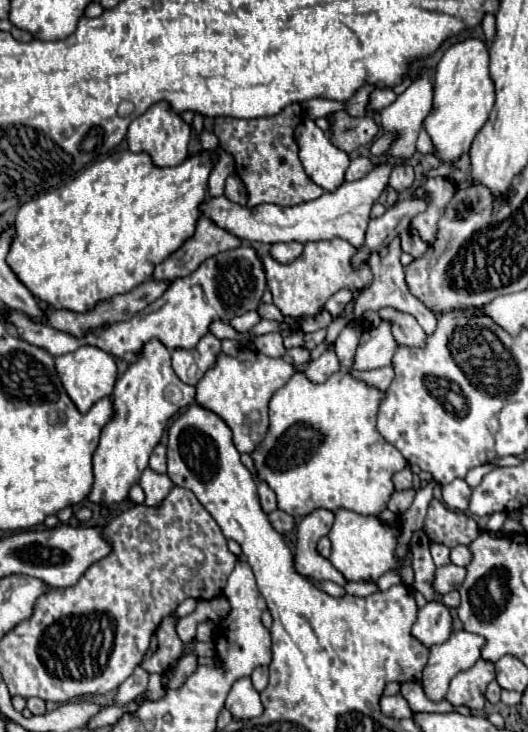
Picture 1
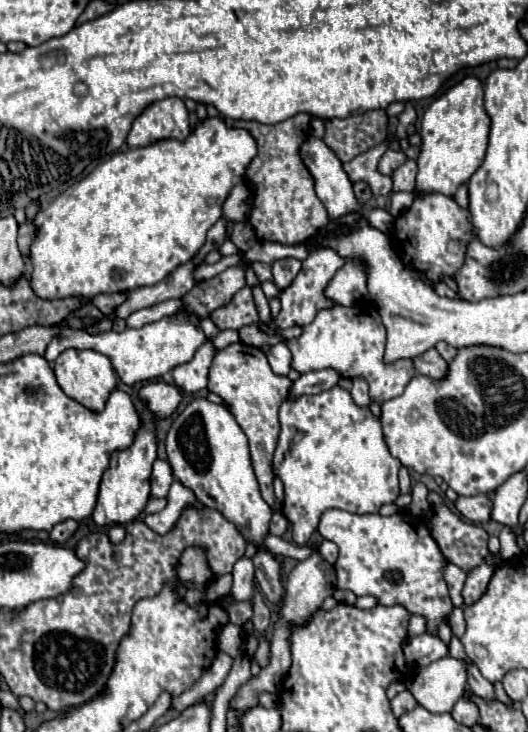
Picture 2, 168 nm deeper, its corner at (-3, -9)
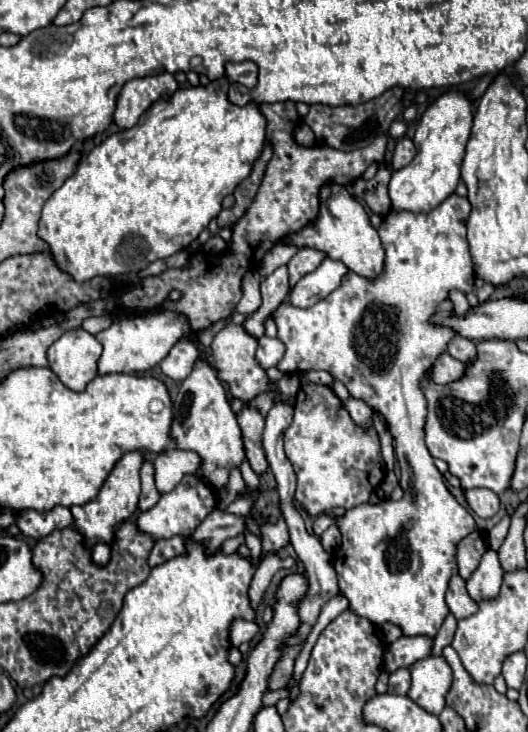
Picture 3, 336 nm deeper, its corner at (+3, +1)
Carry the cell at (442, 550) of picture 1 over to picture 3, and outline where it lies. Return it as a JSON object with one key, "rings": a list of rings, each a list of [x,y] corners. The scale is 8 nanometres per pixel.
{"rings":[[[454,576],[450,580],[450,588],[446,592],[446,604],[450,608],[450,612],[460,620],[466,616],[472,616],[478,608],[478,604],[468,596],[466,590],[466,582],[460,576]]]}

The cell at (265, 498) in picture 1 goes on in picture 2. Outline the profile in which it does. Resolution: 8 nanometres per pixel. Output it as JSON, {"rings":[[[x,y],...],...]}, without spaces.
{"rings":[[[242,342],[230,344],[224,350],[218,350],[214,356],[214,362],[210,366],[210,376],[208,376],[208,390],[218,394],[226,402],[226,408],[236,418],[242,432],[248,436],[250,458],[252,458],[256,478],[260,482],[260,492],[262,492],[264,502],[272,510],[276,508],[276,504],[274,504],[276,498],[274,498],[274,490],[272,490],[272,478],[274,478],[272,454],[274,454],[276,440],[280,434],[278,408],[280,408],[282,400],[288,398],[290,386],[292,386],[292,380],[288,376],[278,376],[270,370],[270,364],[262,350],[258,350],[256,346],[246,346]]]}

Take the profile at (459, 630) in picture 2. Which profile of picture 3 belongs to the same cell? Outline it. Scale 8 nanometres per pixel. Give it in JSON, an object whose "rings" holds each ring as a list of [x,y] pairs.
{"rings":[[[448,614],[442,628],[432,638],[432,656],[442,656],[442,650],[452,642],[454,632],[456,632],[456,618],[452,614]]]}

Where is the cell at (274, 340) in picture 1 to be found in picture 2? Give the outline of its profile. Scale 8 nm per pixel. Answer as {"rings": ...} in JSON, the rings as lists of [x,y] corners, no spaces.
{"rings":[[[284,342],[270,346],[270,350],[266,350],[266,356],[268,356],[268,362],[276,374],[288,374],[292,356],[290,356],[290,350]]]}

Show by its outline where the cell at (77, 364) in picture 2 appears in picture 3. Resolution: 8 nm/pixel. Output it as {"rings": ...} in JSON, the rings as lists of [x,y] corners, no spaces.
{"rings":[[[82,328],[64,332],[46,352],[50,370],[74,392],[82,392],[98,376],[96,362],[102,354],[100,342]]]}

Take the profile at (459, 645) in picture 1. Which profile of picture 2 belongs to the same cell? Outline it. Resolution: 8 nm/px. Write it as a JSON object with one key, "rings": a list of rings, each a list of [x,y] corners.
{"rings":[[[452,656],[440,658],[430,666],[418,668],[406,682],[406,688],[414,694],[420,706],[434,714],[452,712],[458,698],[466,692],[468,662]]]}

